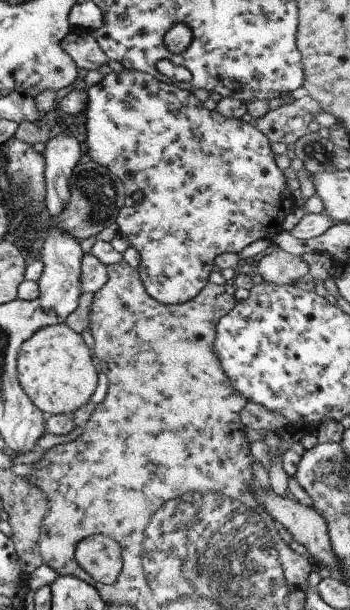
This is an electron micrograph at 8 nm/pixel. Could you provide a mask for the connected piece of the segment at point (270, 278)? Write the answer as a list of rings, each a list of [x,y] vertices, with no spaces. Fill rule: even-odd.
[[[272,251],[255,264],[256,273],[264,282],[274,285],[296,285],[298,279],[309,273],[308,263],[302,256],[292,255],[287,251]]]

